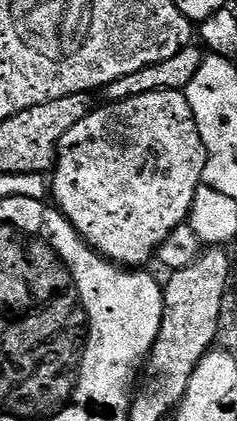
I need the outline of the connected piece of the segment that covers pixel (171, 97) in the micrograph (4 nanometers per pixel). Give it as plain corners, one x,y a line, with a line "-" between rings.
183,91
178,92
151,92
142,94
138,98
123,100
117,104
108,102
103,105
105,108
97,107
78,126
71,128
66,133
66,138
56,151
56,167
50,173
50,196
55,207
60,209
62,215
74,226
77,234
84,239
90,247
106,260
111,260
117,266
123,266
129,270
139,269
148,259
159,253
162,242
170,238
172,231
189,219
192,210
192,203
195,200
195,192
198,191
204,179
204,167
208,161
208,155
204,149
202,138
198,134
198,126
194,122
194,114
190,110
190,102
184,97

